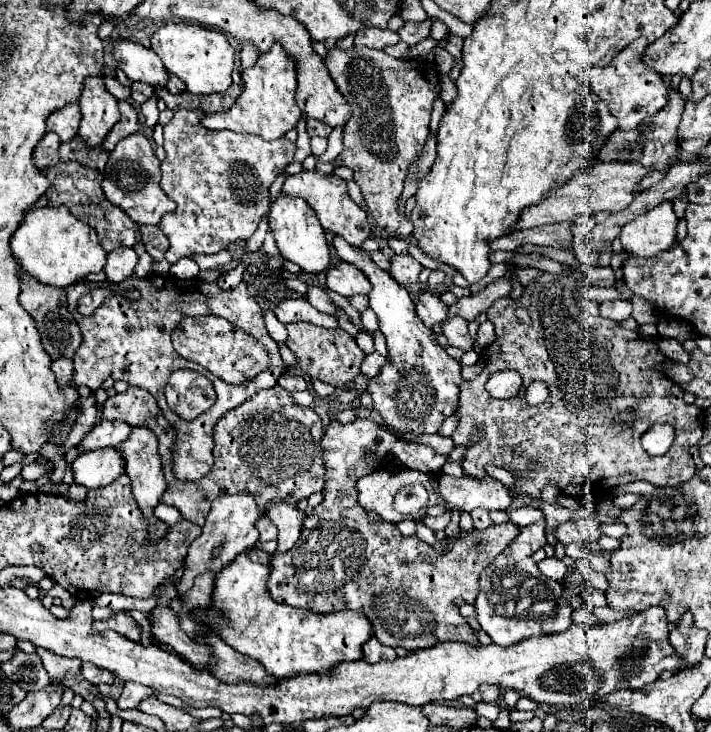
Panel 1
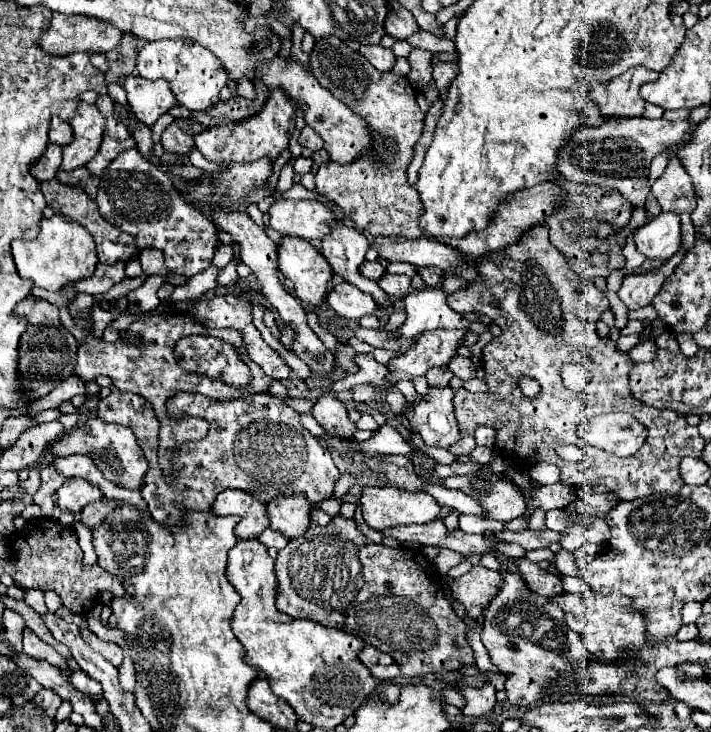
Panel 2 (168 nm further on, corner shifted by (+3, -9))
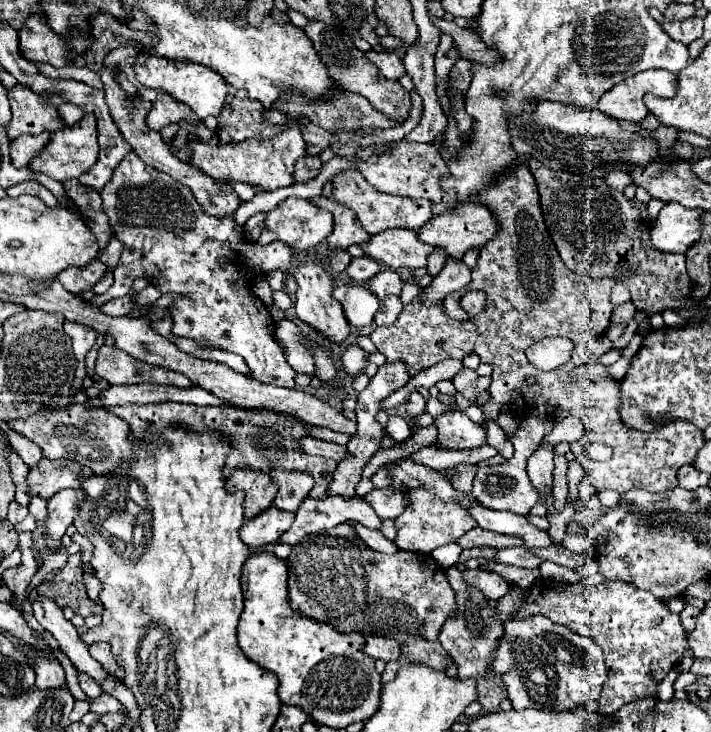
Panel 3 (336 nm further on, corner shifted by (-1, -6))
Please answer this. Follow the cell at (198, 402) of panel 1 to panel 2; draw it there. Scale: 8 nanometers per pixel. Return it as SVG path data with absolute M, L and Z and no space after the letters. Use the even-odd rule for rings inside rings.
M112 391L110 397L100 399L98 403L98 417L104 423L118 423L124 425L128 429L132 429L132 433L136 435L148 463L148 475L144 477L144 487L140 489L142 497L148 503L148 509L152 513L152 519L156 519L158 523L164 525L176 525L180 527L182 523L186 523L186 515L184 511L204 511L208 509L216 495L222 493L224 489L242 489L250 495L256 495L256 499L260 503L270 503L276 497L282 495L304 495L308 501L324 501L328 497L332 497L334 491L334 483L340 477L330 453L316 441L316 437L310 435L310 431L300 423L300 417L296 415L296 411L292 407L288 407L286 403L282 403L280 399L266 395L266 393L256 393L244 399L234 399L234 401L218 401L212 397L204 397L200 393L184 393L178 391L174 397L168 399L166 403L168 415L182 419L184 415L190 417L204 417L210 423L210 431L208 437L202 439L200 443L188 443L188 445L180 445L174 451L172 457L172 469L174 469L173 483L166 483L162 479L162 471L158 465L158 457L156 457L156 449L158 449L158 419L152 411L152 405L148 401L144 401L140 395L136 393L122 393L122 391Z

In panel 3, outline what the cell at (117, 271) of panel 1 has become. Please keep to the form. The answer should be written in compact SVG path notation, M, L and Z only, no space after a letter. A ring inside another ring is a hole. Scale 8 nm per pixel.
M90 262L84 268L66 268L58 274L58 282L72 294L78 294L82 290L90 290L106 272L106 266L102 262Z

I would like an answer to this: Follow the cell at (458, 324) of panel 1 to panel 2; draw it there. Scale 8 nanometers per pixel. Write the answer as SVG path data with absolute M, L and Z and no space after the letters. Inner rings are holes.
M454 355L454 357L452 357L452 361L448 363L448 367L450 367L450 371L452 371L456 377L460 377L462 381L472 379L472 377L474 377L474 373L476 373L476 367L474 367L474 363L472 363L472 359L470 359L470 357Z

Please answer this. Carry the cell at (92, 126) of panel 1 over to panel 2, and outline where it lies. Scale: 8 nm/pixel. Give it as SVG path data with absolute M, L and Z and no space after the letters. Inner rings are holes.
M80 101L70 125L74 129L74 141L62 147L62 155L64 155L62 167L66 171L86 165L98 153L106 121L96 105Z

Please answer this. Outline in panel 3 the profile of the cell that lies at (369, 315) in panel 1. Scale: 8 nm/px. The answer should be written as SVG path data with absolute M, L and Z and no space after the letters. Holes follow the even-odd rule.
M448 260L442 272L434 276L432 286L420 292L418 300L422 300L422 304L440 304L444 296L464 288L468 282L470 282L470 268L462 260Z

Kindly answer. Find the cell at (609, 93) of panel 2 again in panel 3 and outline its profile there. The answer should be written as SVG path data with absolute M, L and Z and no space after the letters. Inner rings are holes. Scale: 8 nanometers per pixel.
M644 70L608 90L598 110L620 120L640 122L648 114L644 96L652 92L658 98L674 98L678 90L678 76L666 70Z

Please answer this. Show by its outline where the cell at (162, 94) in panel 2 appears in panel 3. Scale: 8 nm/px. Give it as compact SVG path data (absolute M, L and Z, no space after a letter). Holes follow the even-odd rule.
M158 92L158 100L152 106L146 124L148 128L160 132L164 126L168 124L180 124L180 122L188 122L192 126L198 126L200 120L196 116L192 116L192 112L188 112L188 108L184 108L182 104L176 104L176 100L172 100L170 96L164 96L162 92Z

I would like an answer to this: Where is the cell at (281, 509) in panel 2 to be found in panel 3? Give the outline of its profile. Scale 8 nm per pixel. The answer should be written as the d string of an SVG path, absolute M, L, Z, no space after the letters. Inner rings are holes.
M272 470L272 478L278 486L274 506L286 512L296 512L300 502L308 496L308 492L314 486L312 476L306 472L298 472L298 470L292 470L292 472Z

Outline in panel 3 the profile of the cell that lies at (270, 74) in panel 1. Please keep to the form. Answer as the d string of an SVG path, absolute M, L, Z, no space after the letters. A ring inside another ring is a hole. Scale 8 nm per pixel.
M288 120L286 130L272 140L262 140L262 142L246 140L240 144L226 144L224 148L206 146L204 142L194 140L190 166L198 168L200 172L214 178L216 182L224 182L224 184L230 184L232 180L234 182L246 182L250 186L258 186L258 188L270 192L276 188L292 186L296 182L294 180L294 164L304 154L306 154L306 148L304 148L304 140L302 140L300 130L298 130L298 122Z

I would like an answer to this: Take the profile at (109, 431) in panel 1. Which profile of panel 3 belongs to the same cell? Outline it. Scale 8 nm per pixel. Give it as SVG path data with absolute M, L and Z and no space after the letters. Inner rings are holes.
M42 458L36 464L36 468L34 466L30 468L30 472L26 476L28 494L30 496L36 494L36 496L48 500L48 498L52 498L56 492L60 492L64 488L80 488L78 478L92 474L90 468L84 467L87 466L82 466L78 462L72 462L71 460Z

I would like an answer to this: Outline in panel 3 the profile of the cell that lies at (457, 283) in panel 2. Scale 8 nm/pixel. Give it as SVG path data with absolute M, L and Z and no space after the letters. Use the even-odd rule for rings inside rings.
M466 202L466 204L460 204L460 206L452 208L452 210L444 210L442 214L434 216L428 224L424 224L418 230L418 238L424 240L426 244L446 248L446 252L450 256L454 256L454 258L462 258L466 250L482 248L488 240L492 240L496 228L498 228L496 220L492 218L492 214L488 212L488 208L484 204Z

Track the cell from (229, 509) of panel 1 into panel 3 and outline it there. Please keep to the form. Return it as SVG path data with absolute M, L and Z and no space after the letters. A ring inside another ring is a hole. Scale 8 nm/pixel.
M234 468L230 476L226 478L226 490L246 492L246 518L254 518L268 506L272 506L276 496L276 484L268 474L246 470L246 468Z

